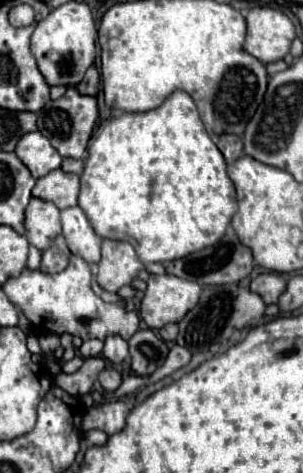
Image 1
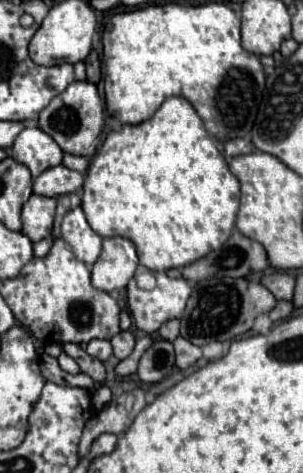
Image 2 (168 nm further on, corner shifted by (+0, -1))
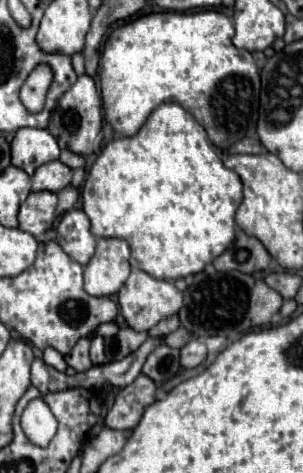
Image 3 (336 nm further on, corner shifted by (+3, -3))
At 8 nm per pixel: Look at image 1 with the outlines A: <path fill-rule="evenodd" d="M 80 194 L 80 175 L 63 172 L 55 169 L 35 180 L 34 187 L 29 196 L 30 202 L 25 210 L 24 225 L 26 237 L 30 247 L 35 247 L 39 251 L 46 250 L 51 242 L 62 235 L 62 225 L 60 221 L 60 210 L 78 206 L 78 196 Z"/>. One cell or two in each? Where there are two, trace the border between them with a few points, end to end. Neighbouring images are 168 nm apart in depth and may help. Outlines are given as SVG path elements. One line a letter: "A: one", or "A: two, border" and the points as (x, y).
A: two, border (30, 196), (50, 201), (60, 209)

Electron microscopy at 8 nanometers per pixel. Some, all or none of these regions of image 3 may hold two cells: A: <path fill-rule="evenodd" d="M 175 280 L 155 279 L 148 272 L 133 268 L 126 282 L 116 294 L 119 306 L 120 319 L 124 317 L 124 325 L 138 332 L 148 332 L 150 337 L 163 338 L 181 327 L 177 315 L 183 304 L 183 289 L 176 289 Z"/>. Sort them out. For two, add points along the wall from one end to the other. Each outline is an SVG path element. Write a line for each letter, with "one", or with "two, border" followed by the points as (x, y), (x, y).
A: two, border (176, 315), (172, 314), (162, 318), (147, 331)

